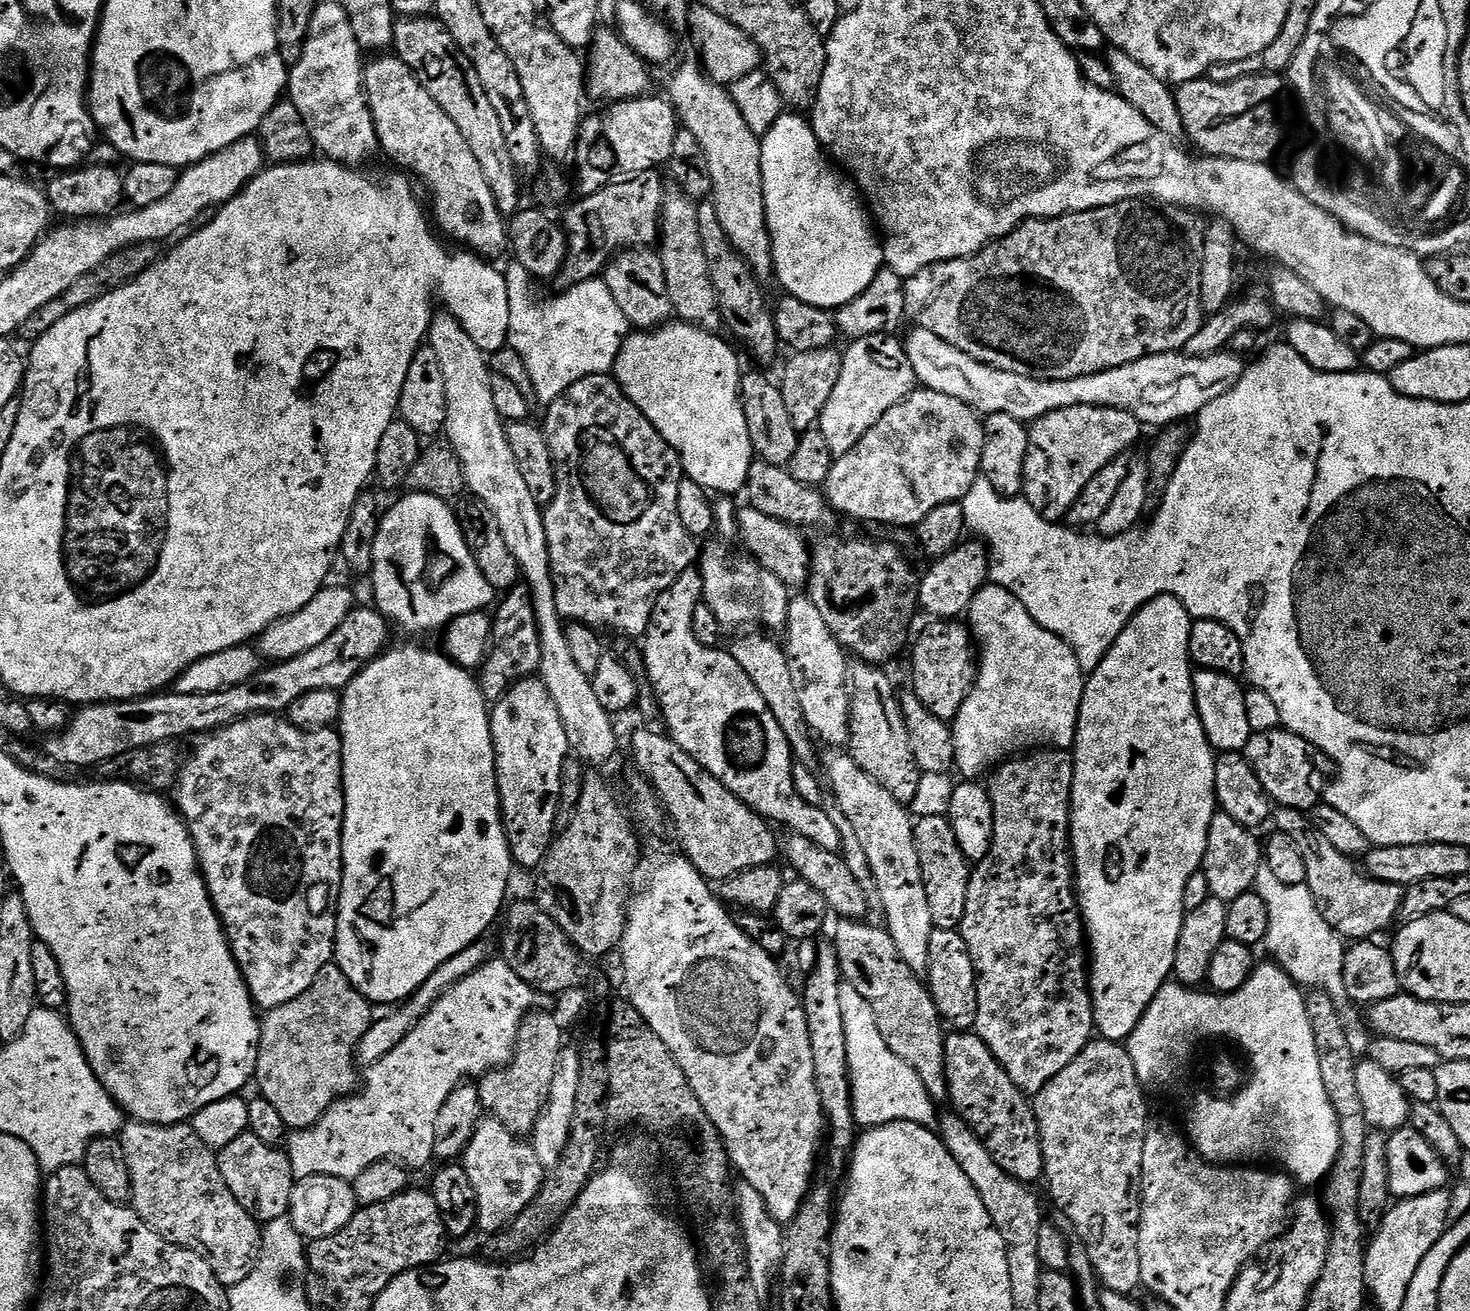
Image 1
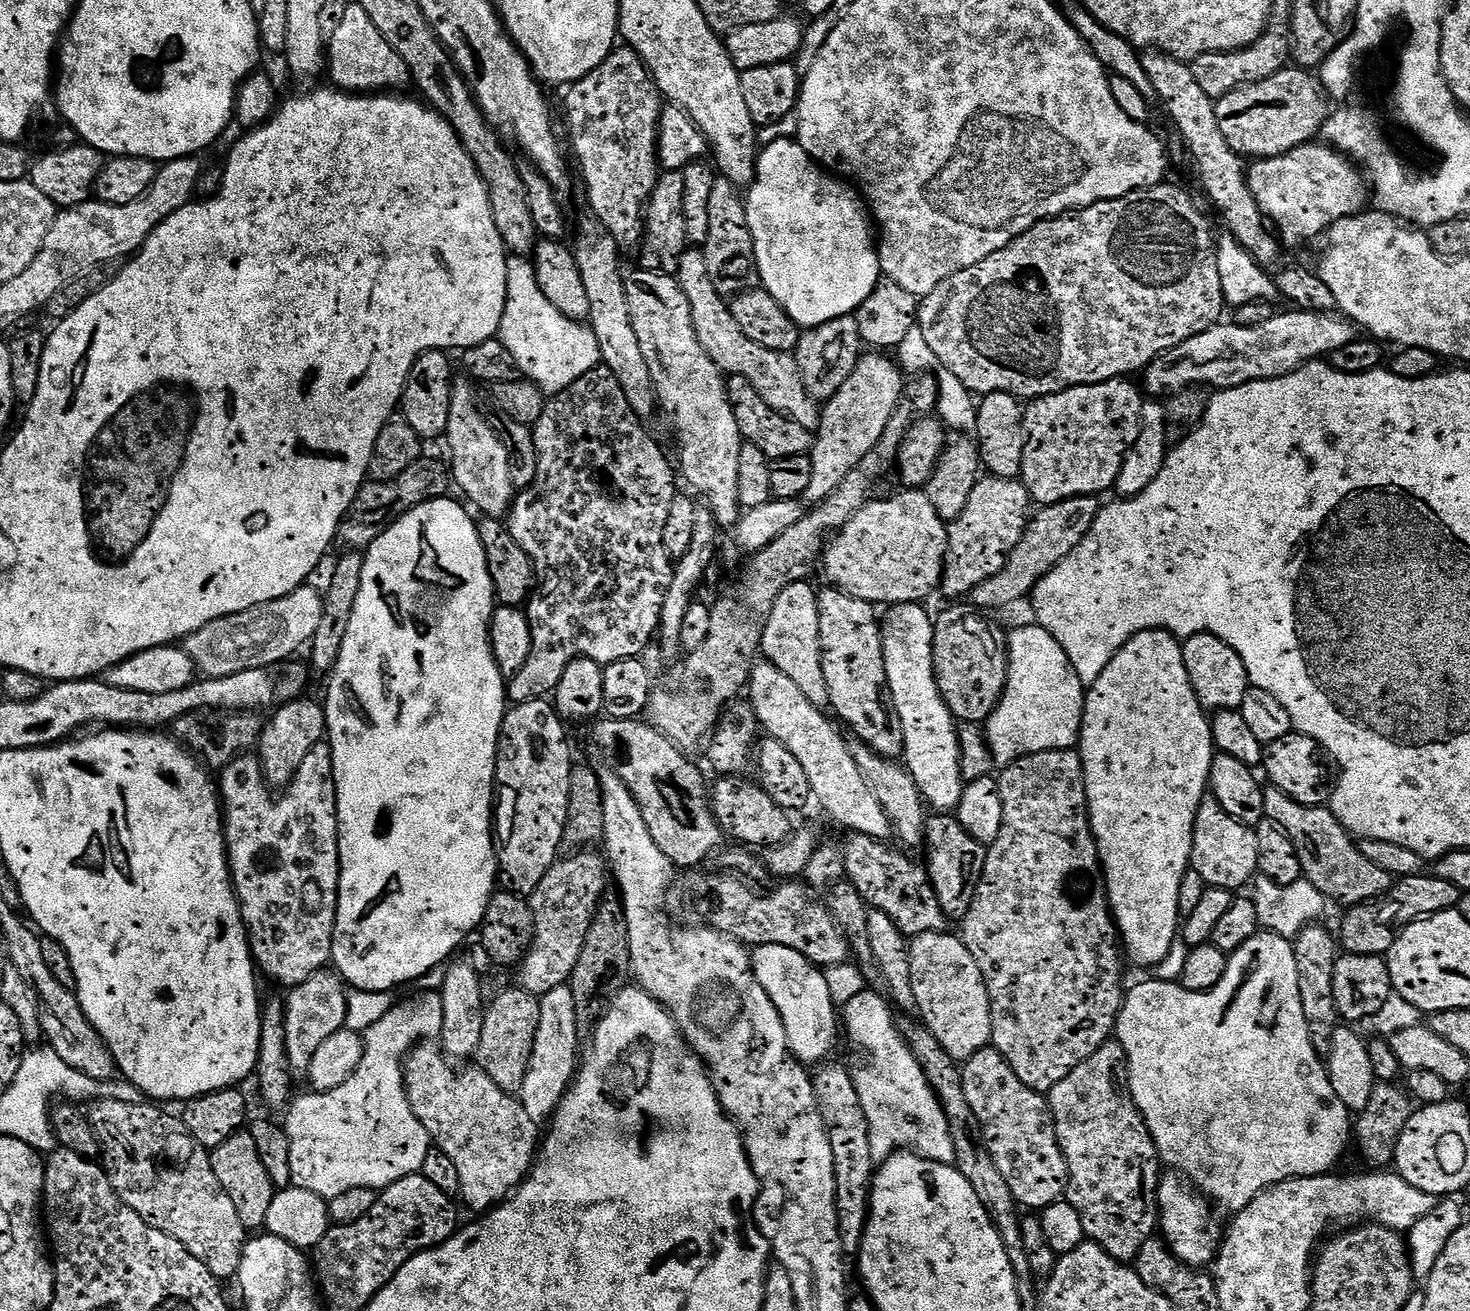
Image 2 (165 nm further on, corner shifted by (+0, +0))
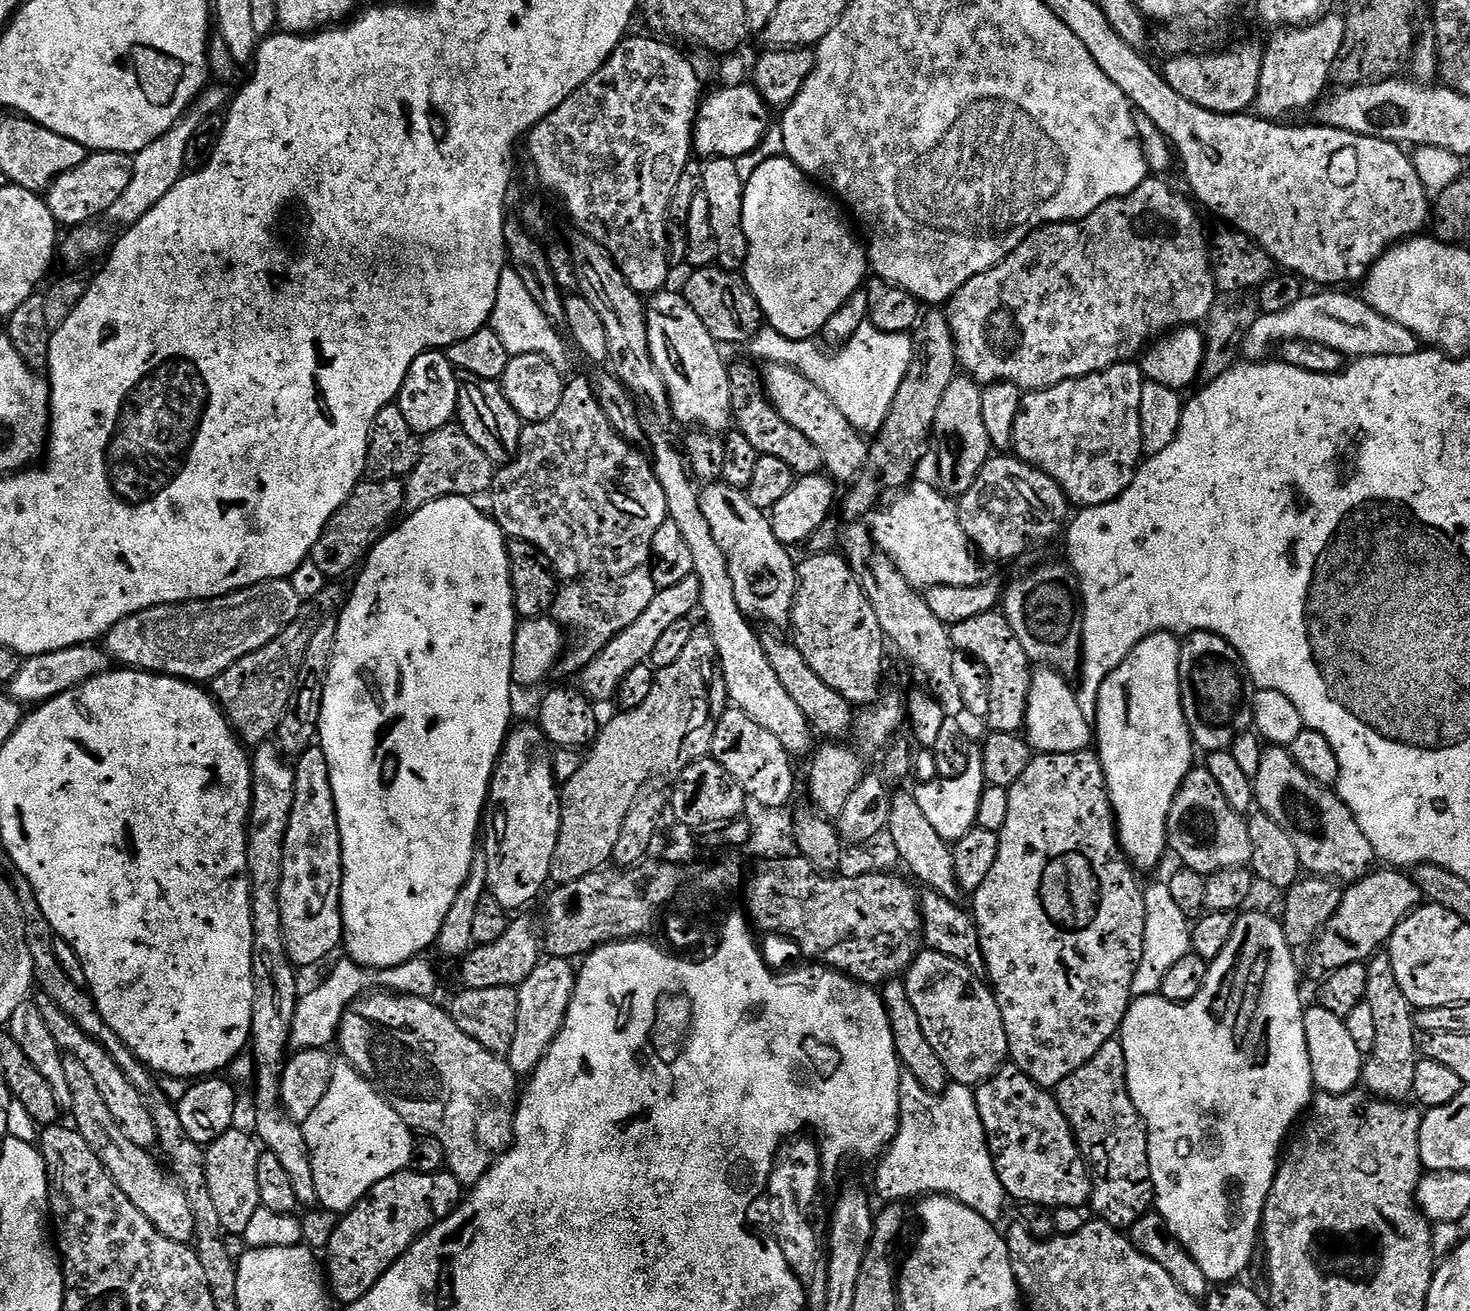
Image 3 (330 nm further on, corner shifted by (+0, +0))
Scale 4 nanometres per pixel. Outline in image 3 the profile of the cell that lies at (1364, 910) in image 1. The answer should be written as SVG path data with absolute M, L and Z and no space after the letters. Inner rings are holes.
M1265 747L1262 762L1258 765L1258 774L1252 782L1252 789L1256 791L1255 807L1265 812L1270 818L1274 818L1274 822L1278 822L1278 826L1282 826L1282 830L1290 834L1294 847L1298 850L1300 867L1305 873L1331 878L1337 882L1351 882L1361 880L1363 876L1373 871L1377 863L1374 846L1370 846L1366 834L1362 834L1362 826L1358 826L1346 802L1333 789L1314 782L1310 774L1305 774L1298 766L1298 762L1294 762L1287 747Z

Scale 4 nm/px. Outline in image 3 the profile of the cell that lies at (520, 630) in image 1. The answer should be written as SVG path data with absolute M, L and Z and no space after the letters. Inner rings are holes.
M569 379L564 385L562 402L558 405L558 410L554 410L554 414L550 414L550 418L546 418L546 422L524 424L520 429L520 453L516 455L516 459L511 464L501 467L493 475L490 489L490 497L492 496L493 500L491 511L501 521L508 520L507 531L514 534L515 539L525 540L527 544L534 544L544 553L555 571L557 581L559 581L556 597L552 599L550 609L551 619L555 620L566 633L566 647L558 665L559 675L573 675L572 677L575 677L583 672L587 664L614 637L622 634L622 630L626 630L626 626L634 626L634 622L638 622L638 618L645 612L646 606L650 606L650 602L657 594L658 589L652 577L652 543L654 542L654 530L658 530L658 526L662 526L662 522L668 519L668 507L666 506L666 494L654 474L649 457L642 456L640 451L639 447L629 444L613 430L612 423L606 418L596 397L596 392L592 389L591 379Z

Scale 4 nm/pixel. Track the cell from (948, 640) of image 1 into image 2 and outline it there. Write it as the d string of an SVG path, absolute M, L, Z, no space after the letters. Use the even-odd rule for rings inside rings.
M964 602L948 607L952 608L934 620L934 678L946 706L957 721L983 725L1004 693L1008 681L1008 650L1003 639L996 640L991 626L975 607Z

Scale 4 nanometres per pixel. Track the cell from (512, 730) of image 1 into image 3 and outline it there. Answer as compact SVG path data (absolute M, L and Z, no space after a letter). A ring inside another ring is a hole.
M517 723L504 740L500 749L500 759L492 770L490 800L496 803L496 813L492 816L492 828L496 831L496 849L490 852L488 866L487 895L495 898L502 907L509 910L524 910L524 907L539 894L545 891L544 883L550 880L550 866L554 858L554 846L558 846L560 833L560 793L552 773L552 752L548 739L545 738L539 723Z

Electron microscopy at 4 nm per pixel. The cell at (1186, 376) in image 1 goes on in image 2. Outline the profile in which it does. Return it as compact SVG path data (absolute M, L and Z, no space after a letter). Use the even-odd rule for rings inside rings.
M1287 311L1281 316L1274 314L1262 322L1262 326L1243 328L1231 322L1221 322L1202 334L1186 338L1186 342L1155 356L1148 363L1142 373L1143 391L1149 397L1164 398L1193 386L1223 390L1249 384L1251 380L1273 380L1319 361L1336 348L1357 339L1357 329L1336 312Z

